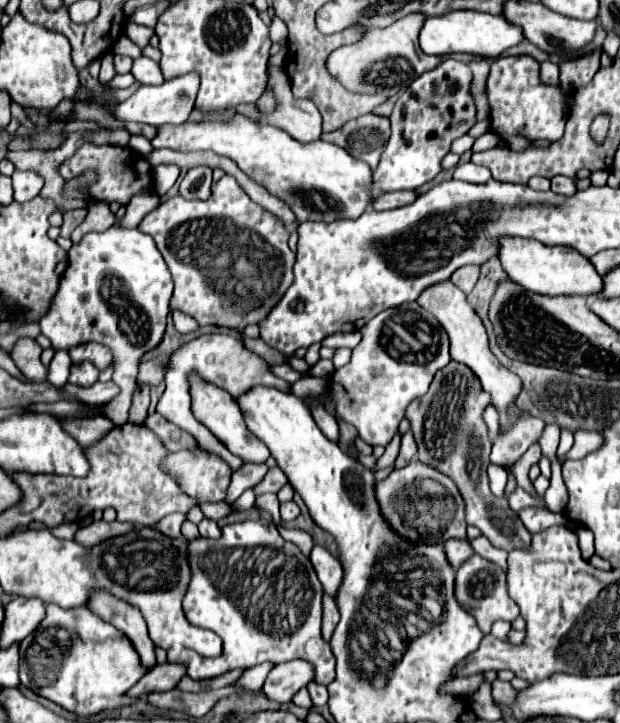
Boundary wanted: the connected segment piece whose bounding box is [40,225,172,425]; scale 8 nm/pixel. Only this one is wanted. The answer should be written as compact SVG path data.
M112 225L102 233L88 233L78 245L72 245L68 251L68 267L60 277L58 291L54 301L50 301L50 311L40 319L42 335L52 343L54 351L76 347L78 343L102 343L112 351L112 381L120 387L120 395L106 405L108 417L114 425L124 425L128 421L128 409L132 403L132 393L136 387L138 363L144 353L156 349L166 331L166 317L170 313L170 295L172 295L172 277L166 269L166 263L156 249L156 243L150 235L144 235L138 229L122 229Z

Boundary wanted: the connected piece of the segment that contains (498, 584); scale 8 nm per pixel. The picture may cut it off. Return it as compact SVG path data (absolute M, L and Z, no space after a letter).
M472 555L470 559L466 559L466 563L462 563L462 567L456 571L454 597L458 599L458 603L464 611L470 611L470 615L474 615L474 619L478 621L478 627L484 635L490 633L490 627L496 619L514 621L520 613L518 605L510 599L510 595L506 591L506 573L498 565L490 563L488 559L480 557L480 555Z

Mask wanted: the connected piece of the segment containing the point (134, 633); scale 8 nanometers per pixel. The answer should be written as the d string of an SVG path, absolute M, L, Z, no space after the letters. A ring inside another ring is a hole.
M98 591L98 595L94 595L94 599L86 603L86 607L106 623L118 627L132 641L142 663L146 667L154 667L154 643L148 637L148 629L138 607L130 607L130 603L122 603L122 599L114 599L110 591Z

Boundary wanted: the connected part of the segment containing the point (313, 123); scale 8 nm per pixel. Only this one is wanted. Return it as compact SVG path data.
M268 65L268 85L266 85L266 91L274 91L274 97L278 99L278 107L270 115L258 115L258 105L256 103L246 103L246 105L238 107L238 113L244 115L244 117L250 117L250 119L268 123L268 125L276 125L276 127L284 129L290 137L294 137L294 139L298 139L302 143L310 143L310 141L318 141L320 139L322 117L320 117L318 109L314 107L312 101L302 101L302 99L292 97L292 93L290 93L290 81L288 81L286 73L282 71L282 67Z

